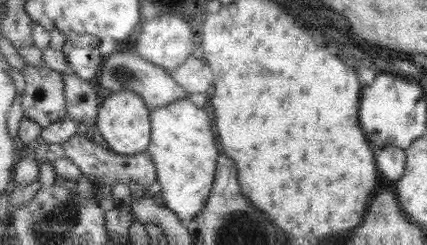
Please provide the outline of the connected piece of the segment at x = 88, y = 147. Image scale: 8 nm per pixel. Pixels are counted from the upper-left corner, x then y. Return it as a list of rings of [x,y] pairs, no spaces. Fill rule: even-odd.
[[[81,133],[73,135],[68,142],[41,144],[34,149],[34,159],[37,160],[39,165],[43,164],[43,162],[53,162],[55,164],[63,156],[67,156],[73,159],[73,162],[79,164],[83,174],[95,176],[97,184],[101,181],[101,183],[108,183],[110,187],[113,187],[119,182],[126,185],[134,182],[144,186],[144,189],[146,189],[151,183],[158,181],[158,167],[155,166],[155,160],[151,156],[151,152],[144,151],[135,155],[117,154],[113,150],[104,149],[99,143],[94,142],[93,139],[89,140],[86,135]]]

